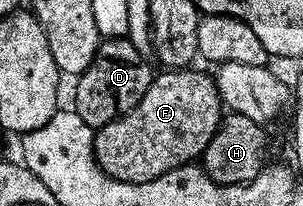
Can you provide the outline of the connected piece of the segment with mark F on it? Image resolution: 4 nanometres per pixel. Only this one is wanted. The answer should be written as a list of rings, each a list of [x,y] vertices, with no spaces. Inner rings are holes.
[[[197,69],[161,70],[130,113],[110,121],[93,134],[92,152],[105,175],[123,183],[145,183],[203,156],[206,145],[220,127],[224,106],[215,78]]]

